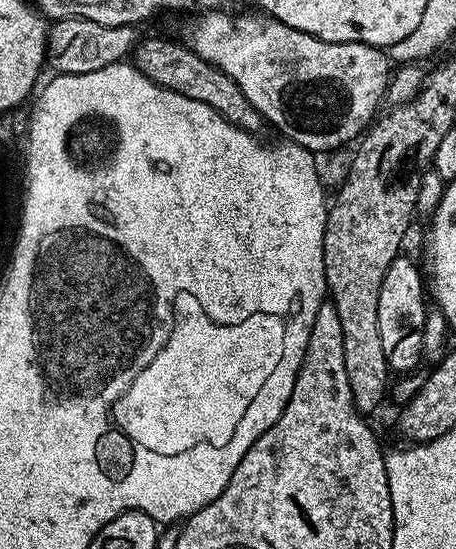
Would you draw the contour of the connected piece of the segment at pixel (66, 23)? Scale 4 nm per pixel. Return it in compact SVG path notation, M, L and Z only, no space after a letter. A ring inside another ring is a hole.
M83 18L52 21L45 37L45 54L48 67L57 74L91 74L103 66L122 63L139 43L138 29L131 24L103 26Z

